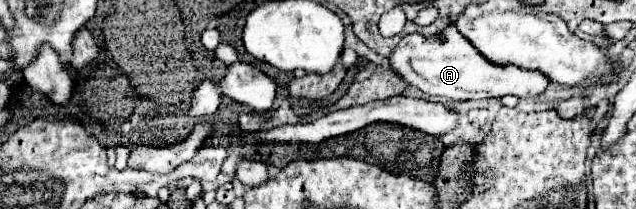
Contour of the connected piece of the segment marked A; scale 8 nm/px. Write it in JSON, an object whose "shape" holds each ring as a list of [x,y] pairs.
{"shape":[[[455,25],[445,27],[433,37],[423,35],[405,35],[389,55],[391,69],[399,73],[409,85],[421,89],[427,95],[437,95],[453,101],[471,101],[471,99],[489,99],[489,97],[537,97],[545,91],[549,79],[539,71],[523,71],[519,67],[493,65],[479,51],[469,45],[469,41],[457,31]]]}

